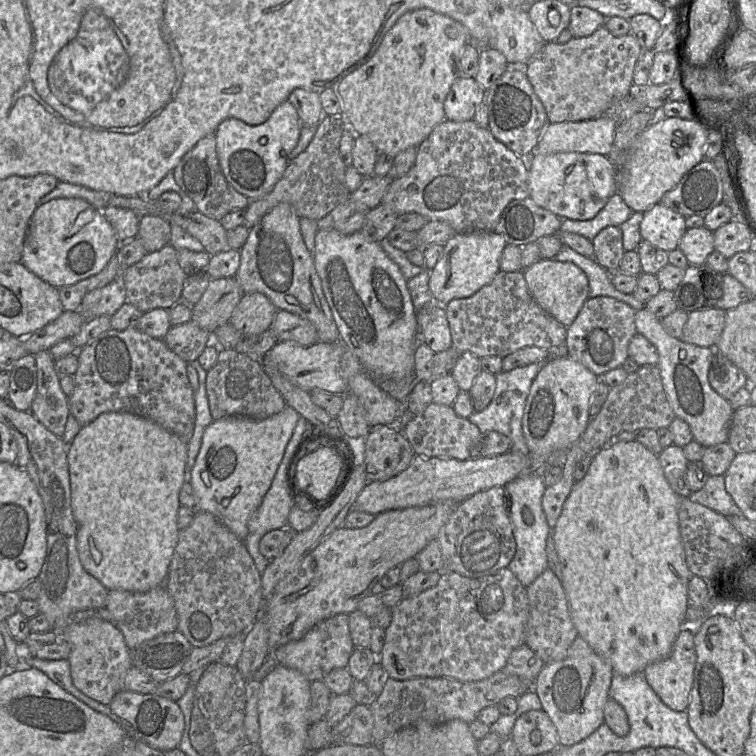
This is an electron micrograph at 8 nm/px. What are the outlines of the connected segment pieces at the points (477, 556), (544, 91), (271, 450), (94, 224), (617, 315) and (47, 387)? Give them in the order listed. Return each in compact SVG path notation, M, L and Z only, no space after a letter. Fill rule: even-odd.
M493 486L457 504L436 539L442 553L442 572L456 572L476 579L494 575L508 567L516 553L516 542L505 487Z
M603 25L590 36L573 37L564 44L556 41L545 43L523 68L550 123L583 121L604 116L614 103L624 100L635 91L633 73L642 51L642 46L633 34L617 37Z
M287 405L281 412L266 419L229 416L215 420L206 427L191 471L191 485L197 500L196 510L211 513L244 542L248 534L248 522L271 486L299 418L300 414Z
M57 198L36 207L20 262L43 281L60 288L98 274L120 244L102 210L80 198Z
M608 296L589 297L574 322L567 327L568 356L598 377L621 367L628 356L628 345L637 334L636 311L628 304Z
M49 350L35 355L37 366L37 390L30 412L51 432L63 436L69 410L69 397L60 386L54 359Z

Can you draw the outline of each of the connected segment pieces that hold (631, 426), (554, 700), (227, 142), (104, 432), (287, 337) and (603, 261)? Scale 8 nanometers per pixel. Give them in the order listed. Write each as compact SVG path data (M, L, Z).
M657 365L640 366L637 371L629 373L620 385L611 387L599 413L591 417L584 432L568 449L561 479L545 489L542 497L542 508L549 527L553 529L557 523L563 504L575 482L575 467L582 458L585 456L594 456L599 450L614 441L621 432L668 428L675 417L667 400Z
M580 636L575 638L563 660L547 663L541 669L532 689L540 699L542 710L547 713L556 727L560 746L568 747L581 742L604 722L603 710L609 698L613 674L611 665L596 654Z
M289 100L278 105L270 117L259 125L248 125L236 118L228 118L221 122L215 131L216 151L221 171L227 182L250 201L260 199L268 194L290 163L289 155L299 141L301 127L297 111Z
M106 412L81 426L67 452L72 510L78 524L77 551L83 568L107 590L142 593L164 585L179 540L179 494L185 482L188 444L148 418Z
M278 310L269 327L278 341L294 341L302 346L319 342L317 330L307 319L286 310Z
M608 226L592 240L594 259L610 272L619 271L619 264L625 252L620 227Z

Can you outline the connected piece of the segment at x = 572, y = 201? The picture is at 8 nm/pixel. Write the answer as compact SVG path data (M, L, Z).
M579 152L534 153L529 160L529 198L562 220L590 220L617 193L616 166L607 156Z

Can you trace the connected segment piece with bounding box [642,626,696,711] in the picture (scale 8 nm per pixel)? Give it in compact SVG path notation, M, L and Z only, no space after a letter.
M684 626L680 630L669 656L648 664L642 673L647 683L666 706L674 711L686 711L693 685L695 663L694 626Z

